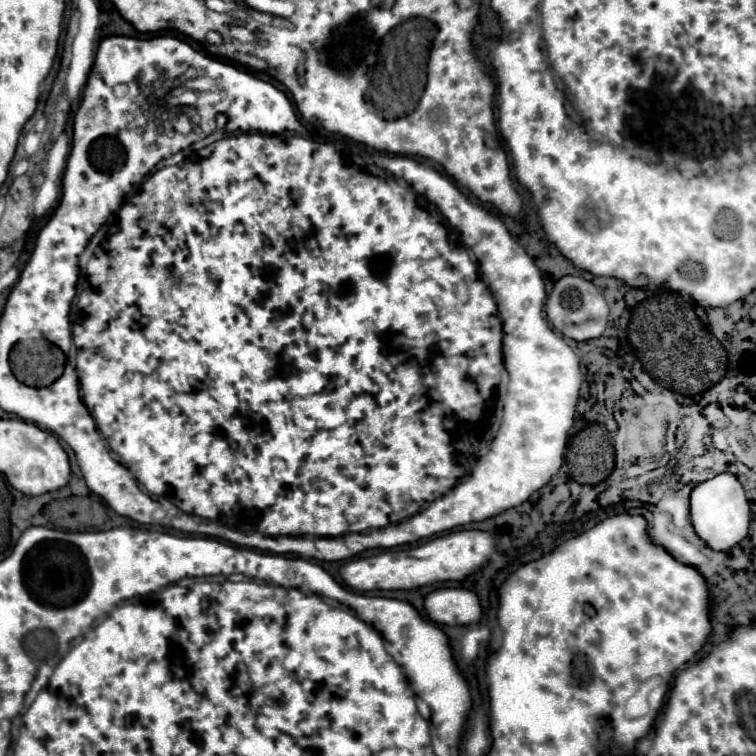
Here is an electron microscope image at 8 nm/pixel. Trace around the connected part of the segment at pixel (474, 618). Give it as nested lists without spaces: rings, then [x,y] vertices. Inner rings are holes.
[[[437,588],[425,598],[429,618],[445,626],[477,624],[483,616],[481,600],[475,592],[465,588]]]

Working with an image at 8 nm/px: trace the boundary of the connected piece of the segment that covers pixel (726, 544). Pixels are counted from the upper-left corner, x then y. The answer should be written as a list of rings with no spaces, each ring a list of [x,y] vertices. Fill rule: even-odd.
[[[719,474],[707,482],[701,482],[691,492],[691,524],[705,546],[715,552],[727,552],[747,536],[751,520],[749,514],[749,502],[739,480],[733,474]]]

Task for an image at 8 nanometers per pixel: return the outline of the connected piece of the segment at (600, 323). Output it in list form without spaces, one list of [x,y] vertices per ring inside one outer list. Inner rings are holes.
[[[563,276],[555,282],[553,292],[548,295],[545,303],[545,313],[551,327],[567,338],[577,342],[599,338],[607,326],[609,306],[603,294],[585,278],[581,276]]]

